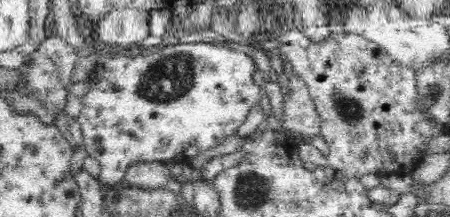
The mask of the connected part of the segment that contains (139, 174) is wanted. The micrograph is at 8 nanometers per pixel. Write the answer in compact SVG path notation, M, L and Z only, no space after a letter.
M139 162L126 169L124 184L138 189L156 189L173 178L164 162Z

